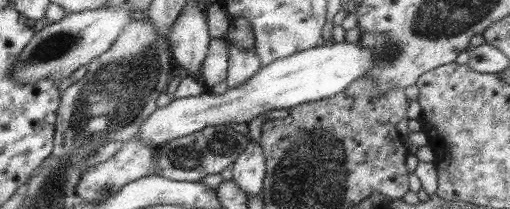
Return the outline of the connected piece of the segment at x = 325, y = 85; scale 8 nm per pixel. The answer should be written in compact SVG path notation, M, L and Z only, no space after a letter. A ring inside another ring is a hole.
M341 41L335 42L335 44L330 46L324 44L319 48L304 50L303 52L292 54L280 60L275 60L272 64L262 67L249 81L245 81L245 83L239 85L239 87L229 89L222 95L216 95L215 93L209 93L207 91L202 95L196 95L194 97L173 99L166 107L156 108L155 112L148 117L148 120L138 128L138 134L132 137L132 139L148 142L152 147L157 148L167 141L175 140L179 137L186 137L208 127L231 123L245 123L248 125L255 117L272 109L289 110L300 104L307 104L308 102L320 101L339 95L339 93L344 92L350 87L355 80L363 79L373 67L375 67L375 59L373 58L372 48L367 48L358 42Z

